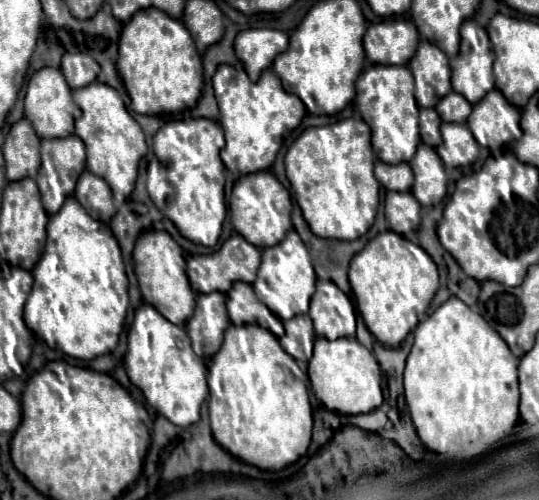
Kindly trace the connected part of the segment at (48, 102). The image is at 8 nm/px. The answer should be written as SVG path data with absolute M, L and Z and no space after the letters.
M43 67L35 71L35 75L27 83L27 93L25 93L25 119L31 121L39 137L55 139L55 137L65 137L73 133L73 123L75 123L75 111L77 105L71 99L71 89L57 67Z

